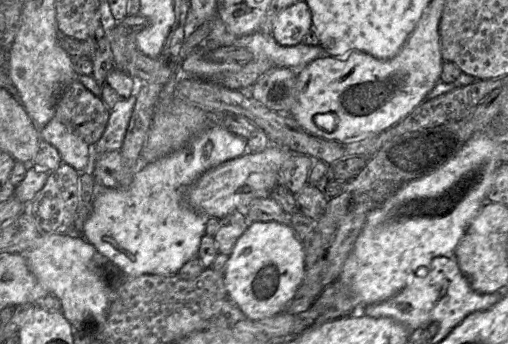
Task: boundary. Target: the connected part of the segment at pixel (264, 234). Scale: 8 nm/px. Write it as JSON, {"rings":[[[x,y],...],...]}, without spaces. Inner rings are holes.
{"rings":[[[249,222],[224,266],[224,285],[234,303],[251,319],[276,315],[286,307],[305,275],[302,242],[289,224]]]}

